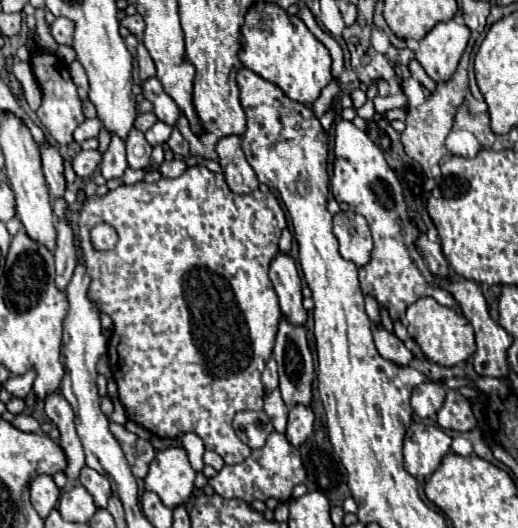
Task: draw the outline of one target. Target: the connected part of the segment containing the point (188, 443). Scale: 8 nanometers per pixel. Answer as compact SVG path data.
M185 432L185 434L179 436L177 440L179 440L179 442L183 444L183 448L187 450L191 466L193 466L197 472L201 472L203 466L205 466L205 464L203 464L203 452L205 452L203 440L201 440L197 434L193 434L193 432Z

